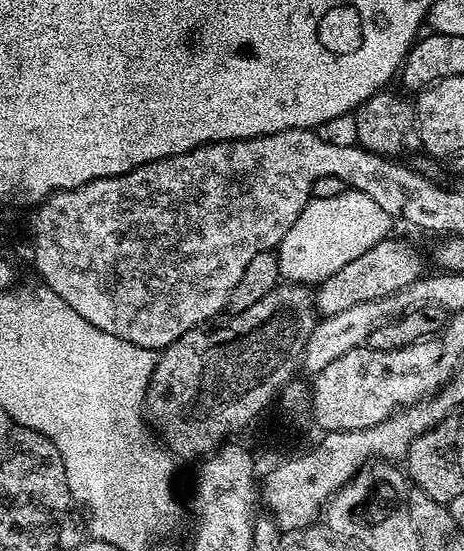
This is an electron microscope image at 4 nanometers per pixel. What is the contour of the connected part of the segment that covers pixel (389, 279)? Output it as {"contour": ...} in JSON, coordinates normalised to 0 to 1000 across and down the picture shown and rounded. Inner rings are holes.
{"contour":[[[836,430],[804,452],[787,452],[778,466],[752,474],[726,495],[718,495],[709,505],[677,523],[679,563],[690,574],[735,568],[735,561],[754,561],[761,554],[778,554],[778,546],[808,546],[821,539],[838,539],[873,517],[912,505],[916,486],[912,486],[912,463],[886,441],[875,441],[869,434]]]}

